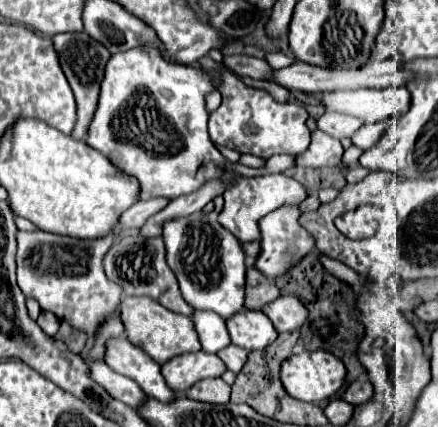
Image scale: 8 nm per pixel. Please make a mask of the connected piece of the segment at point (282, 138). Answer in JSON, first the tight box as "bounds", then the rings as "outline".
{"bounds":[189,63,309,159],"outline":[[[189,63],[189,67],[197,67],[199,71],[211,73],[211,77],[219,83],[221,105],[209,113],[209,137],[215,147],[229,147],[239,153],[249,153],[255,157],[269,159],[277,153],[299,155],[309,147],[309,129],[305,125],[309,113],[297,101],[279,103],[265,89],[255,89],[245,85],[231,69],[205,69],[201,63]]]}

